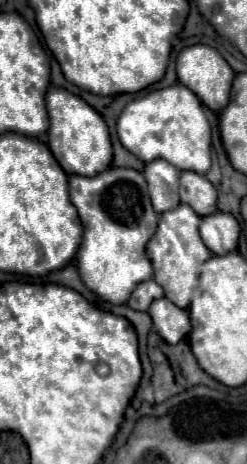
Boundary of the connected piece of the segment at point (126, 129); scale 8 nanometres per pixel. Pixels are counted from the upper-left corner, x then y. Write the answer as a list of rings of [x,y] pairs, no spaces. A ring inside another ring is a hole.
[[[183,84],[153,90],[143,98],[131,100],[119,120],[117,134],[121,144],[139,160],[169,160],[179,170],[205,174],[211,166],[211,126],[203,114],[201,100]]]

